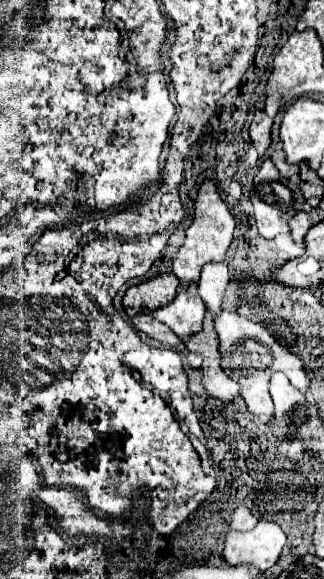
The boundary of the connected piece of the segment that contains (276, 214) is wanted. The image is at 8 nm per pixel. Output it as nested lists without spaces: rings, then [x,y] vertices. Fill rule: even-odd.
[[[274,172],[274,180],[258,174],[250,190],[250,198],[254,204],[254,218],[258,232],[264,238],[274,238],[278,234],[290,232],[288,218],[300,210],[308,210],[296,180],[282,180],[278,172]],[[268,194],[276,196],[274,204],[264,202]]]

